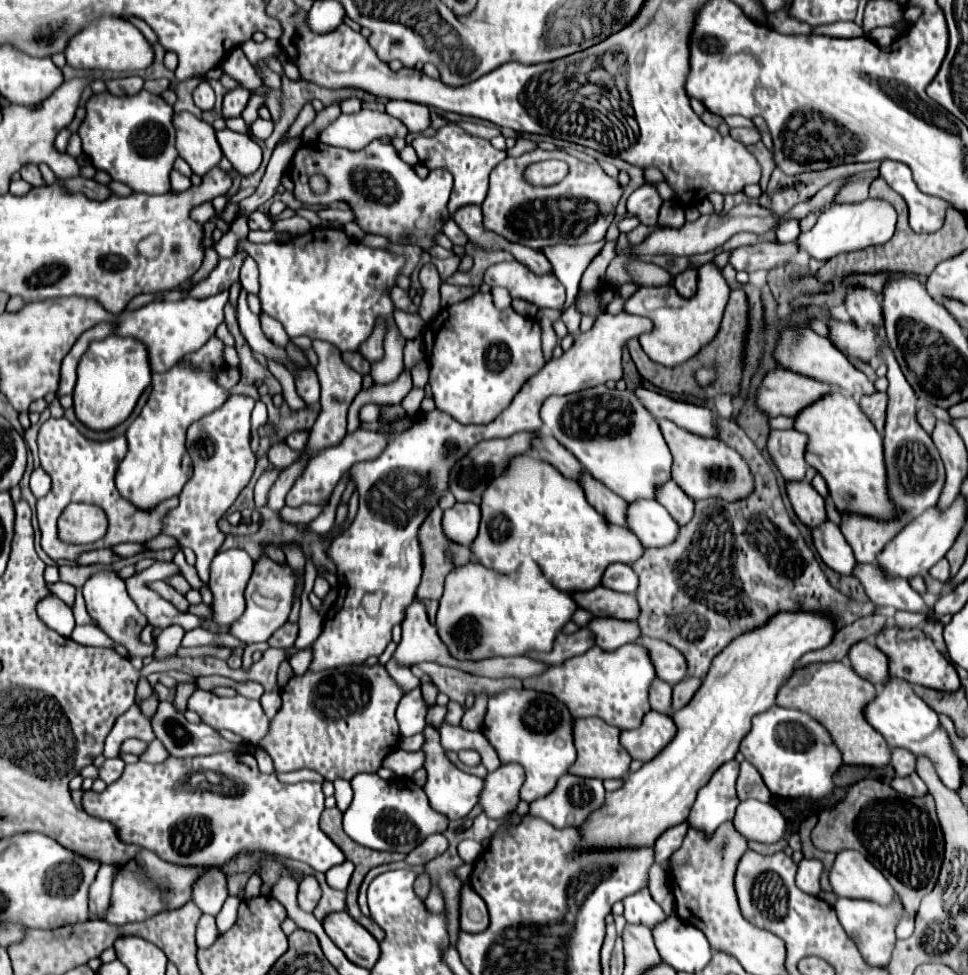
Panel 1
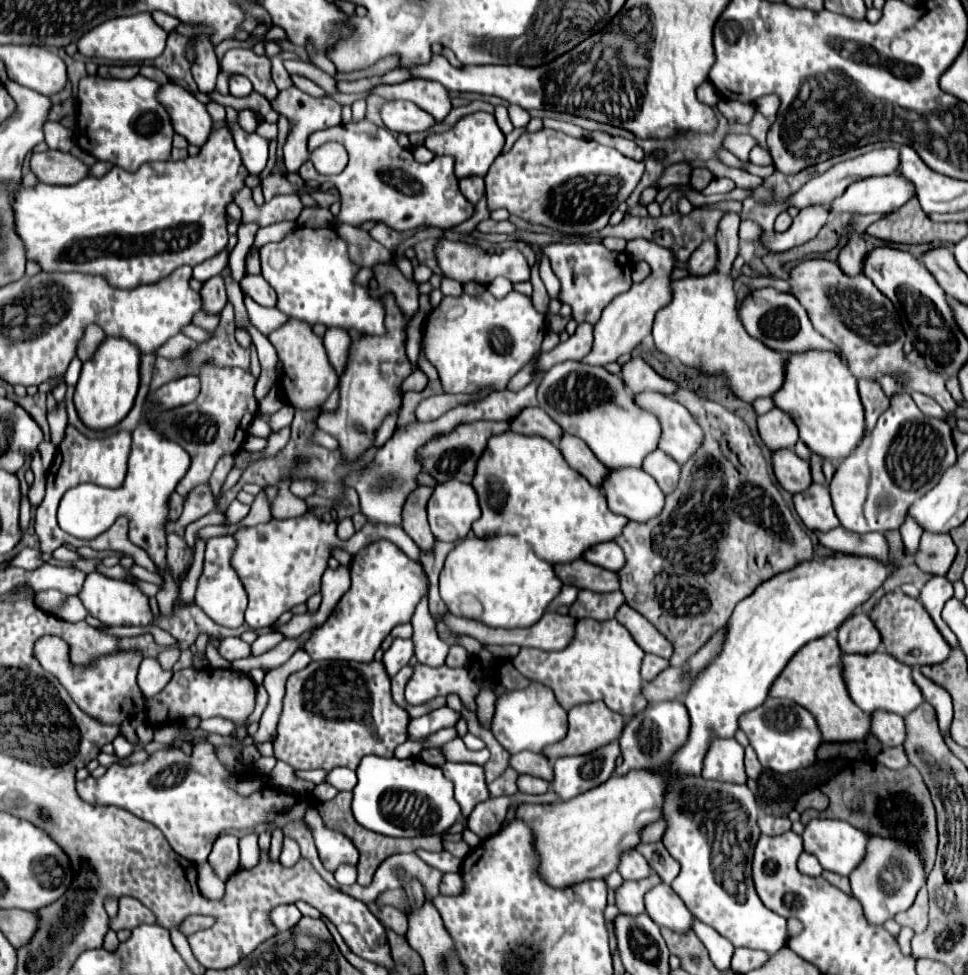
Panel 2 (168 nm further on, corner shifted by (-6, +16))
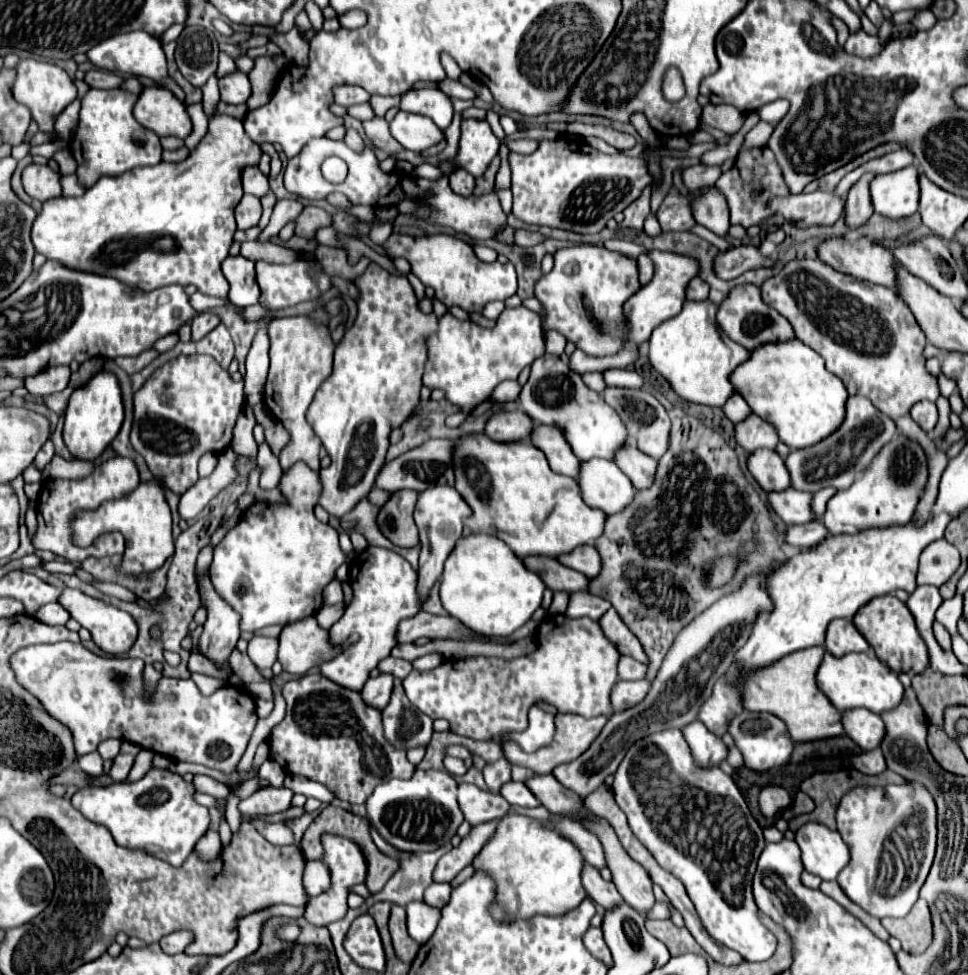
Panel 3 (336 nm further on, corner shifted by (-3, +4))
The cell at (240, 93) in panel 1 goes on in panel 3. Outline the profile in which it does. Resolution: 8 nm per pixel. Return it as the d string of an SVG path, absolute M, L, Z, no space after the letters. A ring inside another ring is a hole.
M234 72L234 76L226 76L226 80L218 82L220 88L220 98L228 104L242 104L250 96L250 82L248 74L244 72Z

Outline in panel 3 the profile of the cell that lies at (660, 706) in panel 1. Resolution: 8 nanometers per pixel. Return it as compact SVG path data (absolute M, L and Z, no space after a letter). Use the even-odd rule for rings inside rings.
M620 656L618 660L618 678L620 680L640 680L646 674L646 664L630 658L630 656Z

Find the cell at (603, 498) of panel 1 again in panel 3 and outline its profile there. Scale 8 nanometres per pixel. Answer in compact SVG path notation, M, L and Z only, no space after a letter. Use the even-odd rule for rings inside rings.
M534 424L534 436L530 436L530 442L534 442L534 446L546 454L548 464L554 472L578 478L578 458L574 456L572 448L566 444L558 428Z

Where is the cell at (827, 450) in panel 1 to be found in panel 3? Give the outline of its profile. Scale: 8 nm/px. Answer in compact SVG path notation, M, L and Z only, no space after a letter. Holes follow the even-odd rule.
M796 338L786 340L784 344L754 348L750 360L730 374L730 382L748 402L750 410L770 422L776 428L780 442L790 448L806 448L820 442L844 420L848 392L842 380L824 368L824 360L818 352Z

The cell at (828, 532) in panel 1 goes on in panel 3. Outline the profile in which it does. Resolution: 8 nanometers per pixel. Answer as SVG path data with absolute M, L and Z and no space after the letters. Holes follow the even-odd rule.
M786 488L782 492L768 492L768 504L788 526L808 524L814 520L810 500L812 500L810 492L798 492L792 488Z

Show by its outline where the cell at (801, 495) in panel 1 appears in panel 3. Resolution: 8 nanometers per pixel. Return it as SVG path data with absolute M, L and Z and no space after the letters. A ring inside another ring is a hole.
M760 448L758 452L752 452L746 460L748 472L756 478L756 482L762 486L762 490L786 490L790 486L790 474L786 472L784 460L774 450Z

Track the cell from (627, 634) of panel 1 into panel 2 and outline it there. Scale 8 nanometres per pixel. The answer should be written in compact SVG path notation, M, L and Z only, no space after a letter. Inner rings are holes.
M581 590L577 602L569 608L569 614L573 618L593 618L597 622L605 622L615 618L621 604L625 604L625 596L619 590L609 594L593 594L589 590Z

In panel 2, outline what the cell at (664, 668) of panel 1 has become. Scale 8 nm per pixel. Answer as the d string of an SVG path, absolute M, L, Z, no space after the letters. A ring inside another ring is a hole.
M623 604L621 610L617 612L617 622L631 632L633 640L645 652L667 658L667 660L673 656L673 644L669 644L669 640L665 640L665 636L649 620L645 620L637 610Z

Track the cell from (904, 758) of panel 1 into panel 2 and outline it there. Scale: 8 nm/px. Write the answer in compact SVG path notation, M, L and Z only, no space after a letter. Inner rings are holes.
M875 712L873 714L873 734L883 746L903 746L905 742L905 722L897 714Z

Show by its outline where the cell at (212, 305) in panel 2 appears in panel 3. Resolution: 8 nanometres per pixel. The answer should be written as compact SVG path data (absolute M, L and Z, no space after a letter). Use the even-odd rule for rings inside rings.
M204 312L204 314L196 314L196 318L192 320L192 324L190 324L190 328L192 328L192 340L194 342L198 342L198 340L202 340L208 332L212 332L216 326L218 326L218 316L214 316L214 314L208 314L208 312Z

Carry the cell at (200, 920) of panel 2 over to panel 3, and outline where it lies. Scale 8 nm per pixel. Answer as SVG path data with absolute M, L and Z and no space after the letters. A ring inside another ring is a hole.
M172 932L168 936L164 936L160 940L160 948L166 952L166 954L178 954L178 952L184 952L184 948L192 942L192 934L190 932Z

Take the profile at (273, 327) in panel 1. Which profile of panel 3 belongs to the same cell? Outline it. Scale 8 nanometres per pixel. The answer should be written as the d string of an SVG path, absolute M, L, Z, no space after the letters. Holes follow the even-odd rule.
M228 256L222 262L222 274L226 276L230 284L228 300L234 306L246 308L252 304L258 304L260 288L256 284L256 274L254 274L254 262L246 260L244 256Z

